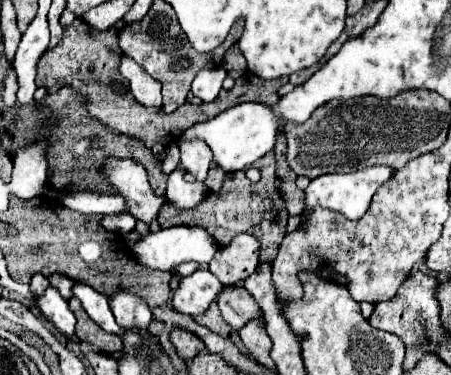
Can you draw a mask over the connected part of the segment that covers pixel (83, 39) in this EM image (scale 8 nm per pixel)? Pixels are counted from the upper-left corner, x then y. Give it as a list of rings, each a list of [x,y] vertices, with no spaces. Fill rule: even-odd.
[[[76,18],[70,26],[64,28],[64,36],[58,42],[56,48],[42,54],[42,60],[38,60],[38,72],[36,72],[36,86],[46,86],[48,92],[58,90],[60,86],[70,86],[74,92],[82,94],[86,98],[90,114],[110,126],[114,132],[136,136],[142,140],[148,148],[156,142],[168,146],[172,144],[184,130],[198,122],[206,122],[220,114],[226,108],[232,108],[242,102],[260,102],[266,106],[274,106],[280,96],[278,88],[288,82],[288,78],[278,80],[262,80],[248,72],[248,76],[240,76],[232,90],[222,90],[218,98],[210,104],[194,106],[190,102],[184,102],[178,110],[174,110],[170,116],[158,108],[146,108],[132,96],[126,78],[122,78],[118,70],[118,62],[122,58],[122,50],[118,46],[118,32],[114,28],[108,28],[104,32],[92,28],[82,18]]]

